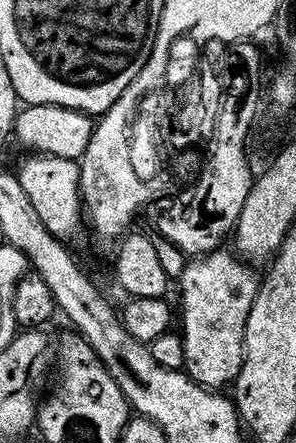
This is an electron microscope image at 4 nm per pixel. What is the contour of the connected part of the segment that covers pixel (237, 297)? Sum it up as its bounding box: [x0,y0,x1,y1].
[179,249,259,389]

